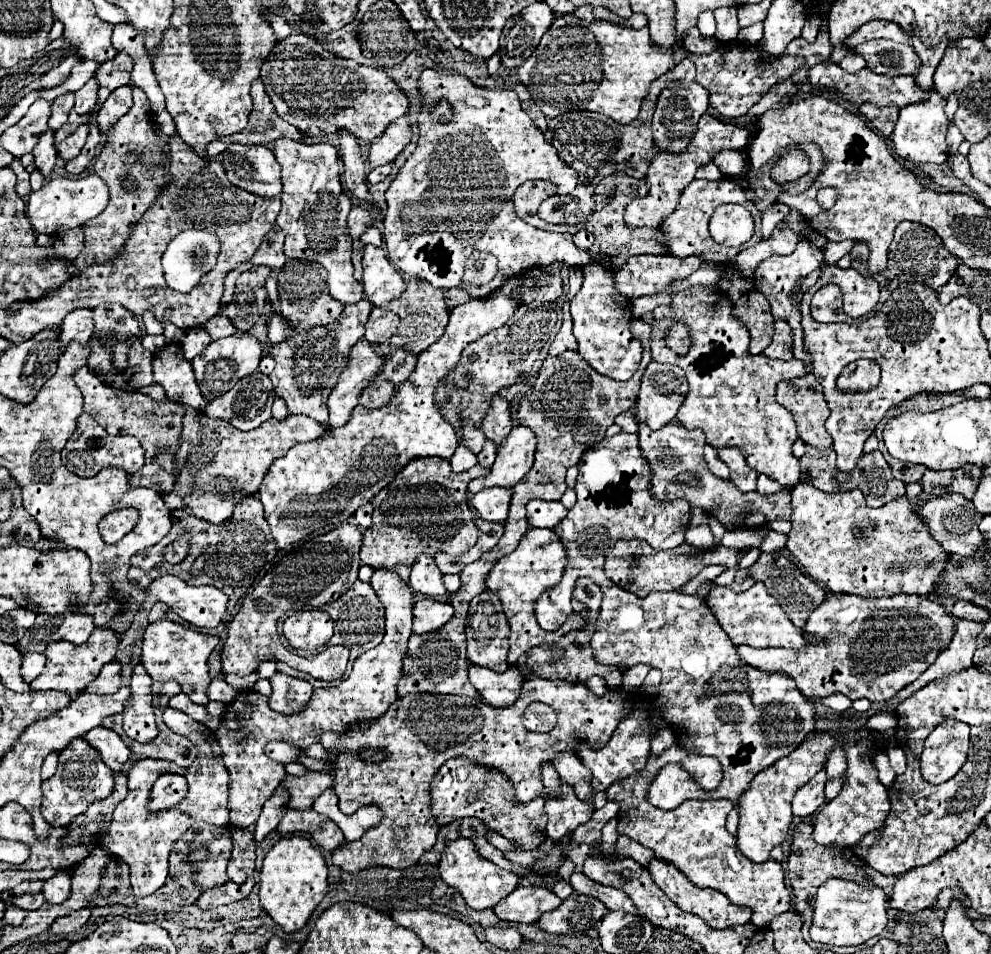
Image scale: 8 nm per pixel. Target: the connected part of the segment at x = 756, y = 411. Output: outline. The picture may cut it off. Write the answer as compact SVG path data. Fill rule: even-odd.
M702 287L702 297L694 297L694 291L682 295L682 307L678 307L678 311L674 311L668 305L662 305L662 319L658 319L658 323L652 327L652 343L658 343L658 347L654 347L654 355L652 355L654 361L672 363L686 371L690 391L686 395L684 405L678 409L678 415L676 415L680 425L684 425L686 429L702 429L706 435L706 443L712 445L714 449L720 449L720 447L742 449L748 465L756 473L762 473L762 475L778 481L780 485L792 487L800 481L800 463L792 455L792 443L798 439L796 423L794 423L790 411L786 411L782 405L778 405L776 385L780 381L788 381L788 379L806 375L808 373L806 363L802 363L798 359L774 361L764 355L762 355L762 359L754 361L754 358L758 356L747 355L750 333L748 333L746 325L734 317L734 305L728 299L728 295L724 291L712 289L712 287ZM678 321L690 329L688 355L676 355L672 349L668 349L664 345L664 335L668 333L668 325L674 325Z

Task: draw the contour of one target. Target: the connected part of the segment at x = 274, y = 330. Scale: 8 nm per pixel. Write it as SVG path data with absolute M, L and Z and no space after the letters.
M274 315L274 317L268 321L268 345L276 345L276 343L280 343L282 339L292 337L294 333L296 333L294 327L290 327L290 323L286 323L286 319L280 317L280 315Z

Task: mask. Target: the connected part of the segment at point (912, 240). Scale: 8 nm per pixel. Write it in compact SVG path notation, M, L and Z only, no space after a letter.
M902 221L896 227L894 239L890 243L888 249L888 265L884 271L874 273L874 279L880 283L880 305L888 299L888 295L900 285L900 283L924 283L928 287L932 287L934 291L938 291L940 287L944 287L950 277L954 275L956 267L960 265L960 261L950 255L950 251L944 249L942 239L936 235L936 231L932 231L930 227L918 225L918 223L910 223L910 221Z

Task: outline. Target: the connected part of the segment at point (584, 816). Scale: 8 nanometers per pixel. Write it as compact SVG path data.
M562 783L560 797L546 797L546 815L548 815L546 833L550 839L560 841L566 833L586 823L592 817L592 813L594 811L590 809L590 805L580 801L570 785Z

